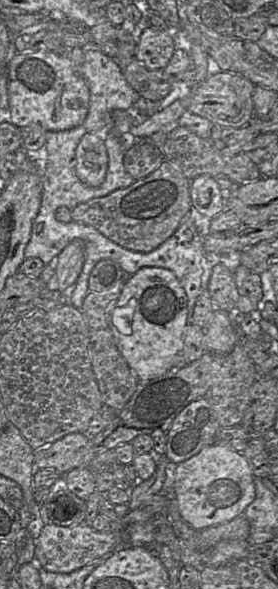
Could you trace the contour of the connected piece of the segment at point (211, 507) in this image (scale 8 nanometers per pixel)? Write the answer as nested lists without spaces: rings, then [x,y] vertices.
[[[218,444],[203,447],[196,455],[177,464],[175,469],[174,489],[182,520],[193,529],[202,530],[243,515],[246,507],[255,499],[254,477],[242,453]]]

